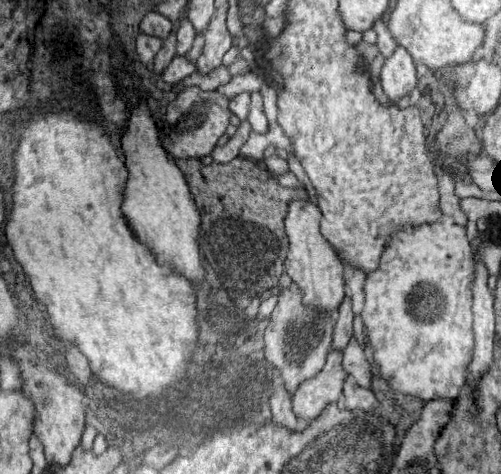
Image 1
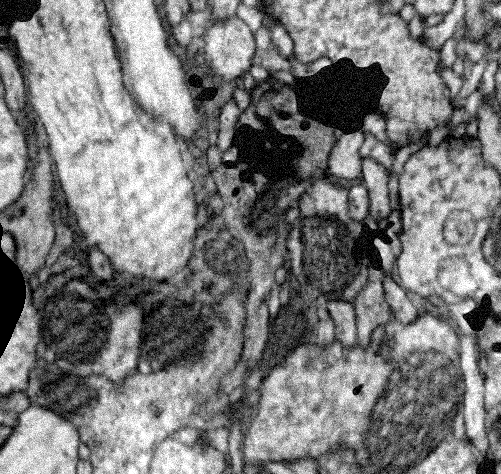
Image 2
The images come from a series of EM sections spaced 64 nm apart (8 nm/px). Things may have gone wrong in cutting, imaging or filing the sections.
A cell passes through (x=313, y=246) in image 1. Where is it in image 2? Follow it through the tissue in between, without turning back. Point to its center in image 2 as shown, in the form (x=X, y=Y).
(x=359, y=211)

